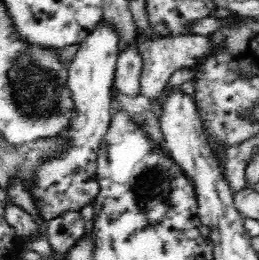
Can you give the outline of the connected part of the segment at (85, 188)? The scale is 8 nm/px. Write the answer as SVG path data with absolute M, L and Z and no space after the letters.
M101 21L95 31L91 31L80 43L74 59L66 68L66 88L74 108L66 129L53 137L59 140L60 150L45 156L34 167L28 181L30 184L26 185L39 212L39 219L43 222L47 223L70 212L80 213L98 194L99 188L94 180L97 154L112 118L112 83L118 55L118 37Z

